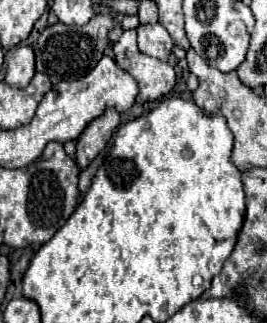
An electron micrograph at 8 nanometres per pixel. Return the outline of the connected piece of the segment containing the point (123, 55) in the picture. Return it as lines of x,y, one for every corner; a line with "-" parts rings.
126,30
114,46
116,64
130,72
140,86
138,102
160,100
176,84
176,72
168,62
136,52
136,30

